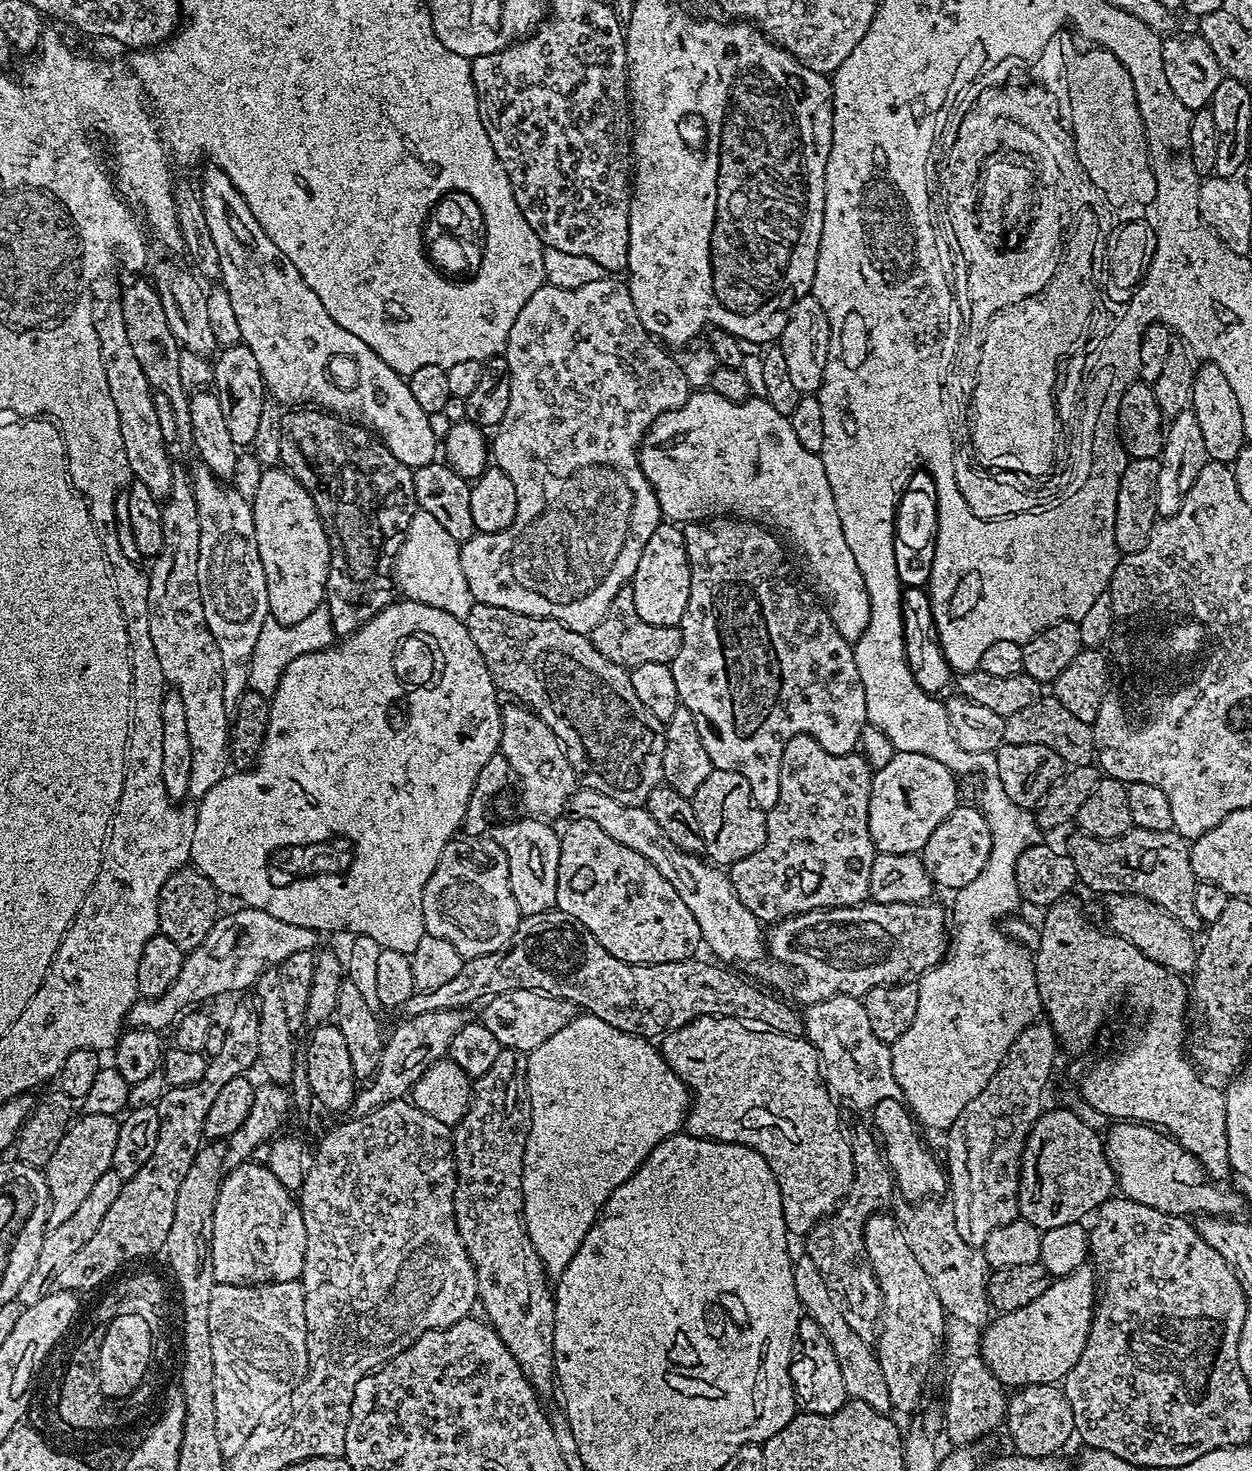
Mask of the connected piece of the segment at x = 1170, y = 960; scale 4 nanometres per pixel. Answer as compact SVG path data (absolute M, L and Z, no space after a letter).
M1112 894L1108 900L1108 924L1106 928L1113 936L1120 936L1130 941L1141 954L1150 958L1155 964L1161 964L1169 972L1177 974L1195 973L1197 941L1192 941L1193 933L1182 926L1170 914L1166 914L1164 908L1158 907L1141 896L1125 896Z

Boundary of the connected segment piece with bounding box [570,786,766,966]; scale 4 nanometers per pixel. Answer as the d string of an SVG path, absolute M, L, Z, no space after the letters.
M580 786L572 796L570 808L571 811L576 811L575 819L598 822L598 826L602 826L602 830L606 830L606 834L610 834L610 838L614 838L614 842L622 842L622 846L630 846L630 850L642 854L642 858L646 858L660 871L662 878L666 878L670 882L670 886L674 886L674 890L678 890L678 898L682 898L682 902L686 902L690 914L694 914L694 922L698 922L701 941L706 945L706 948L708 944L709 950L717 956L713 957L721 965L756 964L763 956L766 956L766 932L765 929L760 929L763 928L762 921L754 914L750 914L750 910L746 910L746 906L742 906L742 898L738 898L729 873L721 870L707 859L701 858L697 853L682 850L674 842L670 842L670 838L666 838L662 826L658 826L658 822L654 822L654 818L644 806L614 802L614 798L609 798L607 794Z

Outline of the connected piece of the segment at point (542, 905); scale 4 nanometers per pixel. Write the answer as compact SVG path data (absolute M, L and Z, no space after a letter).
M544 818L524 819L526 820L516 820L513 824L500 824L497 828L495 825L490 832L493 842L504 851L503 863L506 865L510 890L514 890L514 902L518 902L521 917L551 912L556 908L560 857L557 829L552 829L553 825Z

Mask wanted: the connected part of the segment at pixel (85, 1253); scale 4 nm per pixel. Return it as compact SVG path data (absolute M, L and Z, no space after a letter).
M236 1008L232 1012L232 1017L226 1020L224 1037L222 1038L222 1050L214 1054L206 1066L206 1074L193 1084L178 1086L177 1088L165 1087L164 1093L155 1104L158 1110L158 1146L154 1146L154 1154L150 1154L146 1166L134 1174L134 1178L124 1181L122 1194L118 1194L118 1199L114 1206L110 1206L110 1211L106 1213L106 1218L102 1218L102 1223L98 1226L98 1231L94 1233L94 1238L66 1262L62 1269L62 1274L58 1274L58 1286L66 1286L66 1290L78 1288L88 1289L91 1285L96 1285L101 1277L108 1275L108 1272L115 1268L120 1261L126 1260L129 1256L136 1256L137 1253L149 1252L156 1248L160 1241L164 1240L165 1234L170 1234L170 1226L174 1222L174 1202L178 1198L178 1186L182 1186L182 1178L186 1178L186 1170L190 1170L190 1162L194 1162L194 1154L205 1143L204 1123L206 1122L206 1110L214 1102L214 1097L230 1082L230 1078L238 1078L251 1073L251 1068L257 1067L260 1055L258 1054L258 1014L256 1008Z

